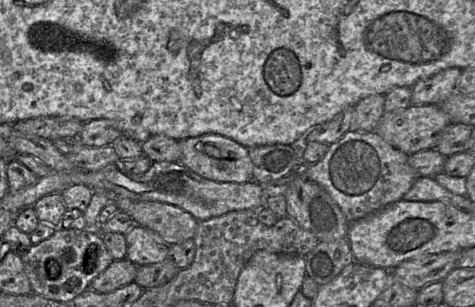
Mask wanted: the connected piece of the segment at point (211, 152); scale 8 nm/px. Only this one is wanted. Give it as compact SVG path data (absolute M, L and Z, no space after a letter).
M203 134L180 141L180 162L198 175L217 182L253 181L253 164L249 149L219 134Z

